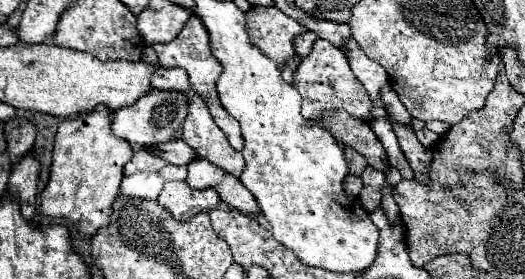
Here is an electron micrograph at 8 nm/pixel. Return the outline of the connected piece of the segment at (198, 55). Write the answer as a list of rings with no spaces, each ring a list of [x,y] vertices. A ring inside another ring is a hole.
[[[193,16],[191,18],[193,24],[185,24],[185,28],[181,30],[181,40],[173,40],[173,42],[167,42],[167,44],[155,44],[155,52],[159,56],[159,66],[165,66],[165,68],[183,68],[187,70],[189,74],[189,82],[193,86],[193,90],[197,94],[201,94],[209,106],[209,112],[213,114],[217,126],[227,134],[229,138],[229,144],[235,148],[235,150],[243,150],[243,136],[241,136],[241,128],[237,124],[237,120],[233,116],[229,116],[225,112],[225,108],[221,106],[219,98],[217,98],[217,90],[215,90],[215,84],[217,84],[217,78],[221,76],[223,72],[223,66],[221,62],[217,62],[217,58],[211,54],[211,46],[209,46],[209,32],[205,30],[205,24],[201,22],[201,18]]]

